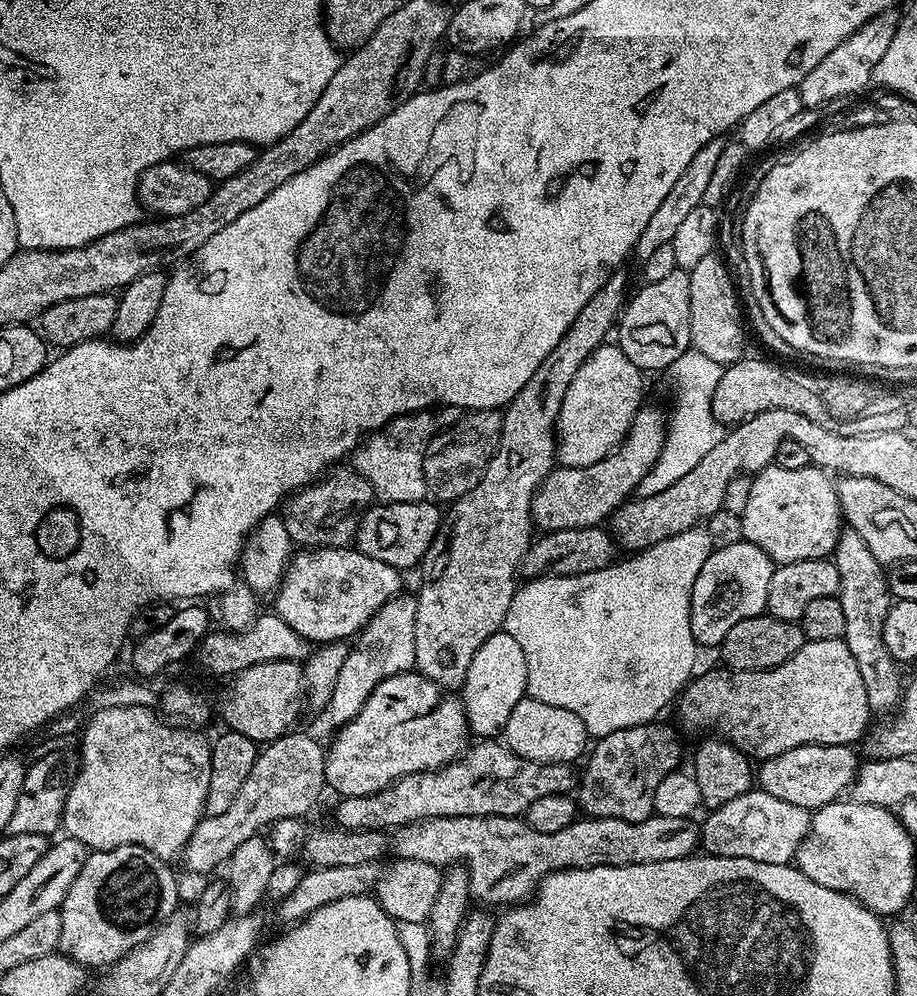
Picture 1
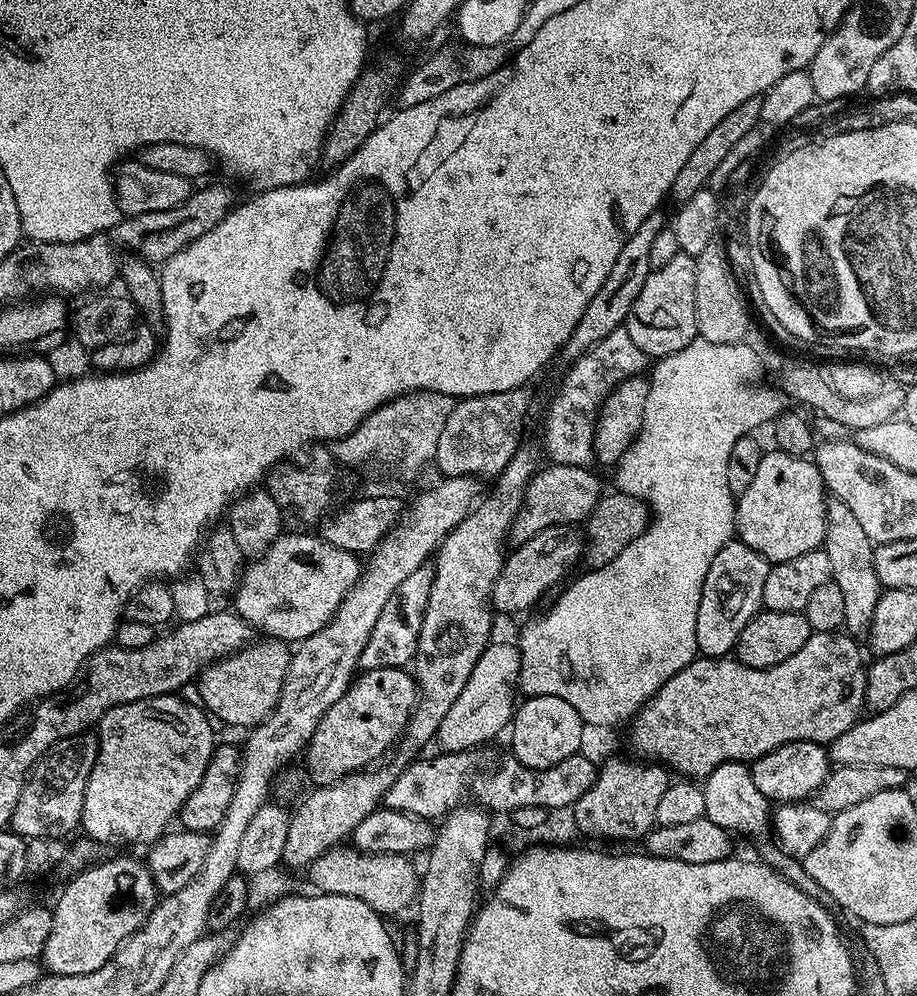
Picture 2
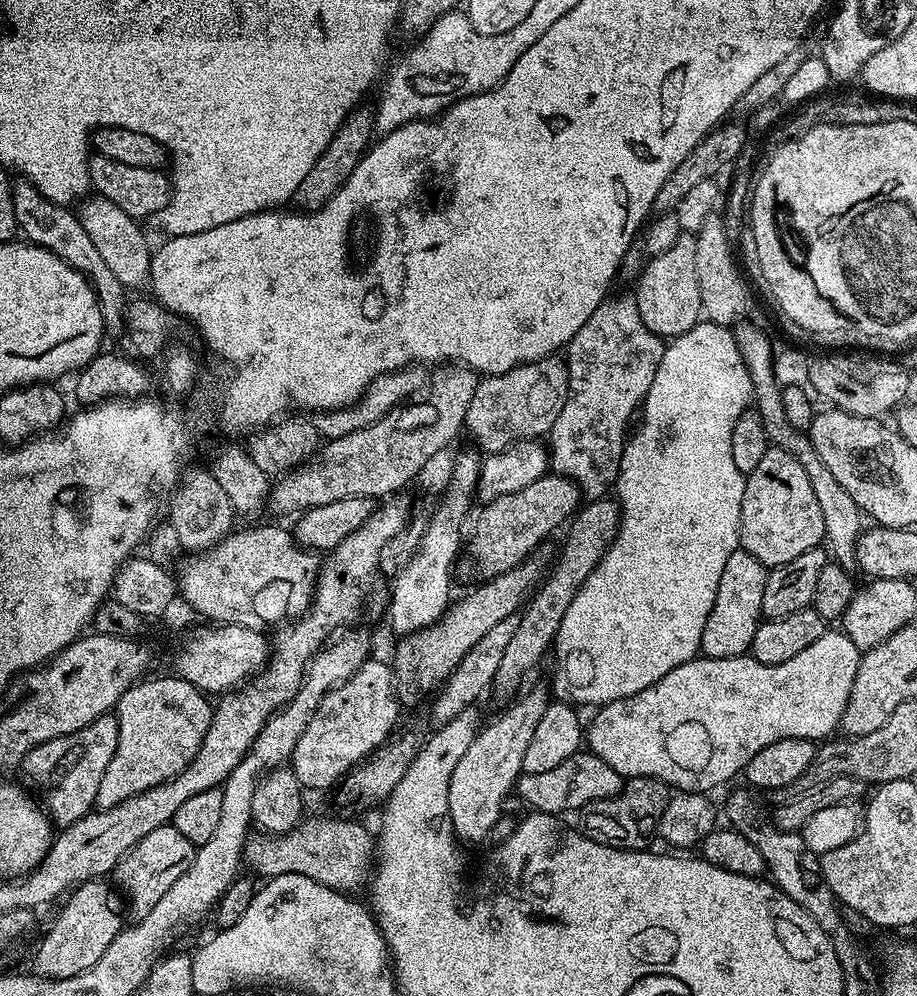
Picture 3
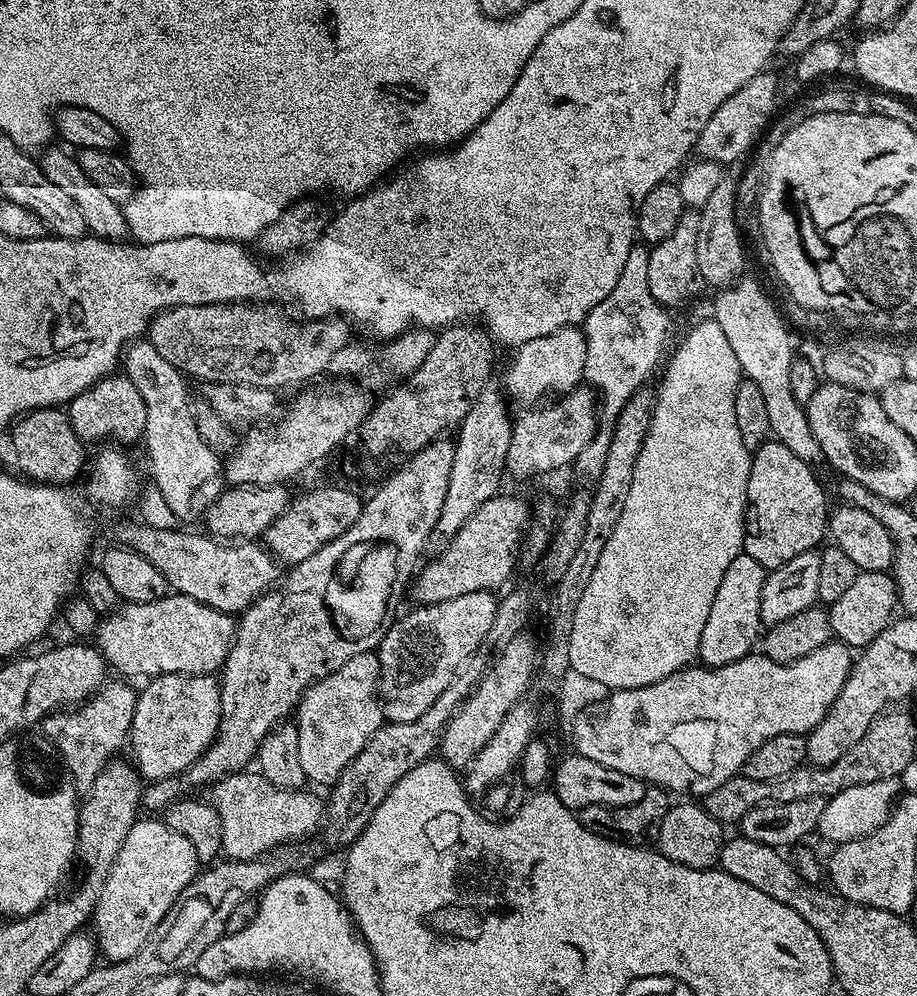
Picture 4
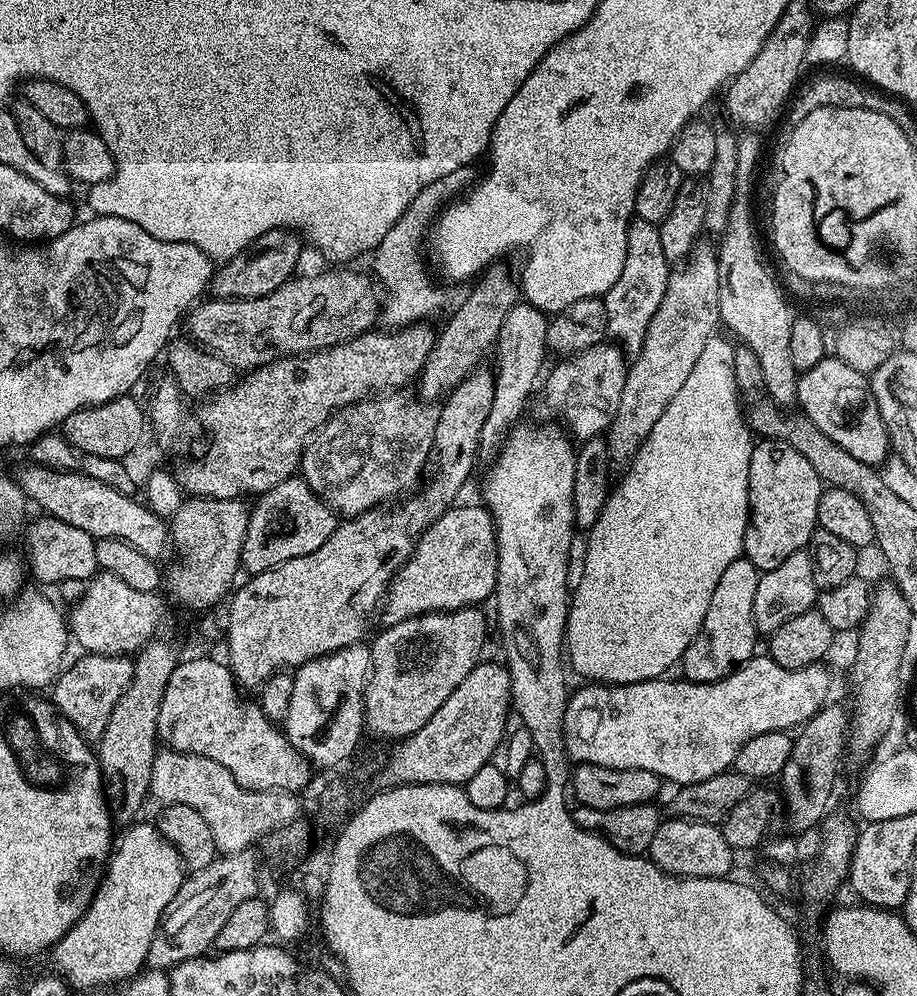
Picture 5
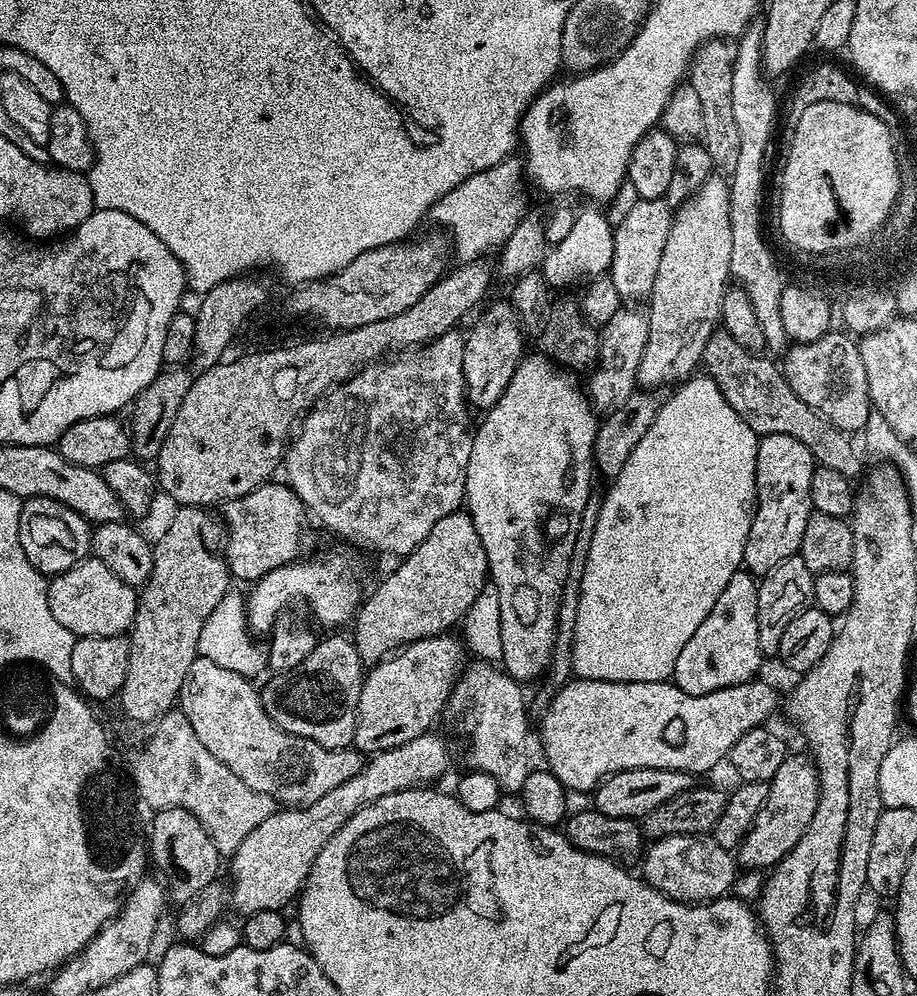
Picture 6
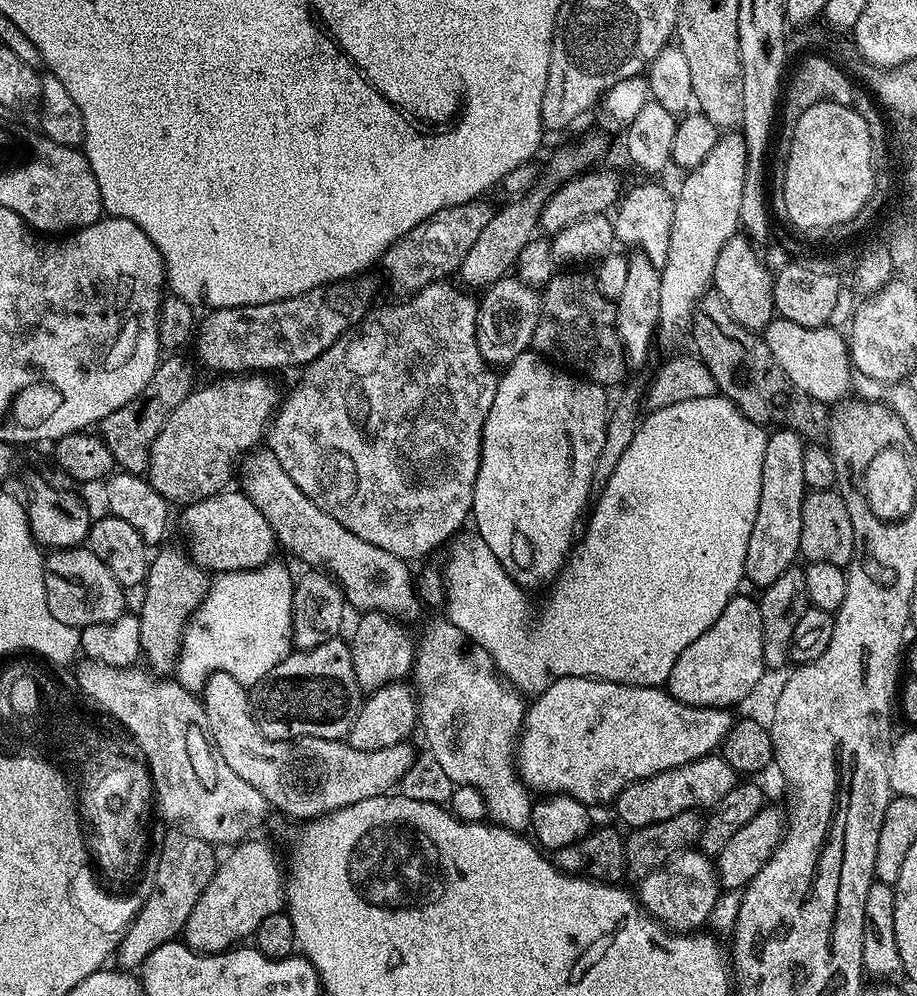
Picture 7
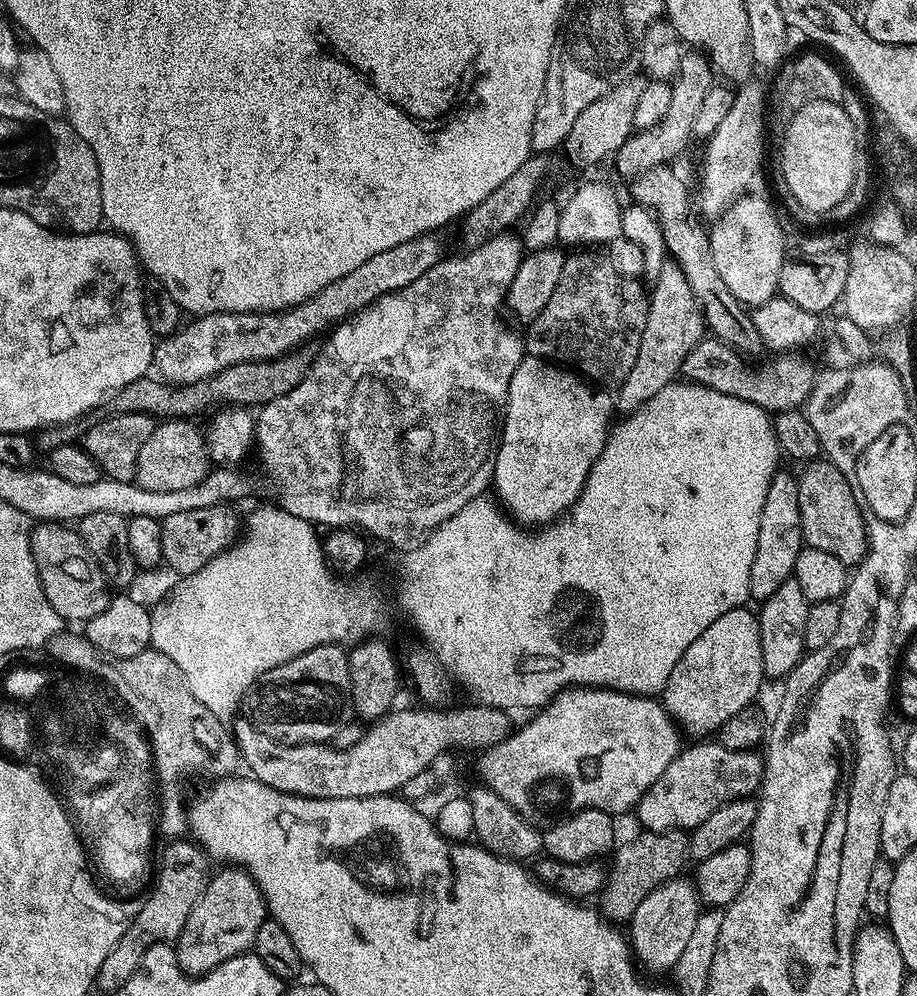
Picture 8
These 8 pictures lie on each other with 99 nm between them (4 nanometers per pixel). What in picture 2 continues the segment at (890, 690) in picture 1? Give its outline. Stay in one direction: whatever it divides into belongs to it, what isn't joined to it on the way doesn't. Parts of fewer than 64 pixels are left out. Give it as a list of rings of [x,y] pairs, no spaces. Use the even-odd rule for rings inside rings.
[[[829,499],[826,506],[826,534],[822,547],[826,558],[830,558],[831,583],[836,584],[838,590],[842,590],[846,610],[844,628],[853,637],[863,637],[874,618],[874,606],[878,606],[882,585],[878,582],[878,571],[875,569],[875,547],[872,539],[866,534],[866,530],[862,530],[858,517],[851,512],[850,506],[846,506],[846,502]]]

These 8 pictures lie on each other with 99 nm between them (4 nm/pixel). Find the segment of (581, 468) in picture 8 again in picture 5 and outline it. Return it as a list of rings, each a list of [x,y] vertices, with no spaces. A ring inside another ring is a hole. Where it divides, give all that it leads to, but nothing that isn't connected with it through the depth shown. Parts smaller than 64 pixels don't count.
[[[520,422],[511,429],[504,437],[502,447],[495,453],[496,461],[488,472],[488,481],[484,484],[483,503],[492,514],[492,521],[496,524],[496,549],[498,550],[498,578],[496,579],[496,624],[500,627],[500,644],[504,647],[503,663],[508,669],[512,679],[512,698],[514,701],[514,712],[520,715],[519,723],[530,730],[533,735],[533,746],[535,755],[541,764],[553,766],[552,764],[569,763],[568,747],[564,741],[564,715],[570,695],[568,680],[564,677],[566,672],[566,633],[569,631],[568,610],[570,607],[570,580],[568,584],[568,559],[572,556],[572,532],[577,531],[576,511],[574,510],[574,470],[576,469],[576,453],[573,441],[569,433],[563,427],[539,428],[536,424],[524,424]]]

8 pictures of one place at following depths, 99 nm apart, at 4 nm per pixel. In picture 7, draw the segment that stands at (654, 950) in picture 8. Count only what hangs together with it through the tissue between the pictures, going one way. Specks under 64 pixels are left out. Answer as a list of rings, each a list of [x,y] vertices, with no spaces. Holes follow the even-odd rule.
[[[699,850],[677,852],[661,868],[655,868],[650,875],[643,877],[639,884],[641,908],[665,928],[685,934],[695,933],[709,923],[714,904],[722,893],[713,857]]]

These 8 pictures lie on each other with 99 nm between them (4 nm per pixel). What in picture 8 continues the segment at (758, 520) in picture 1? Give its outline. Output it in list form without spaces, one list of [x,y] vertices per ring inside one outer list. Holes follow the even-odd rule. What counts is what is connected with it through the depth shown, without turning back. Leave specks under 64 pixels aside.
[[[784,470],[777,471],[772,477],[772,485],[764,503],[760,530],[758,532],[758,546],[754,554],[754,566],[750,568],[751,599],[756,602],[769,600],[782,586],[782,582],[793,579],[798,554],[802,547],[802,533],[800,530],[800,511],[798,510],[798,494],[796,493],[797,477]]]

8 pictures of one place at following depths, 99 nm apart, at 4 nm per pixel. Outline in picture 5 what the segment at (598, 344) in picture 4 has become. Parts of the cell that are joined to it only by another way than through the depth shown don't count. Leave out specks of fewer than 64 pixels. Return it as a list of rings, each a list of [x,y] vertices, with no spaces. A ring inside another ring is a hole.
[[[633,221],[627,232],[626,261],[619,279],[602,298],[607,314],[607,335],[625,351],[639,352],[646,330],[661,305],[670,275],[670,262],[662,251],[659,227]]]

